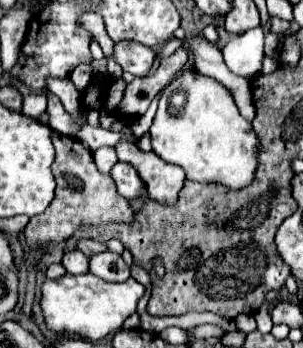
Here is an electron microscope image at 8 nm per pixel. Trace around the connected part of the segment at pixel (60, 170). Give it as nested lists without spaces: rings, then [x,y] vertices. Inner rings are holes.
[[[56,135],[52,137],[56,149],[56,161],[52,165],[52,173],[56,179],[56,195],[48,209],[36,217],[30,217],[30,223],[24,229],[26,241],[32,249],[42,253],[44,243],[64,241],[74,235],[80,223],[132,223],[132,209],[128,201],[118,195],[116,185],[110,175],[100,175],[96,165],[92,163],[92,153],[72,137]]]

